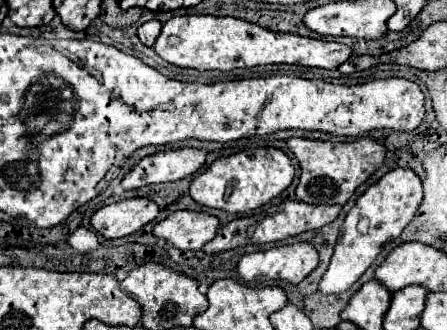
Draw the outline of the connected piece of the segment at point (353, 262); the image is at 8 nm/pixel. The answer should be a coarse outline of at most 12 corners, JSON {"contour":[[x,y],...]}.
{"contour":[[394,168],[342,224],[322,294],[346,292],[422,202],[420,178]]}

